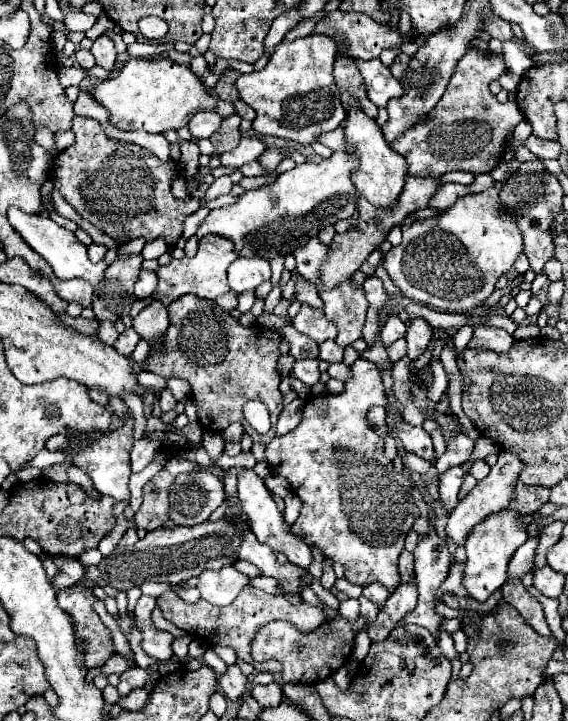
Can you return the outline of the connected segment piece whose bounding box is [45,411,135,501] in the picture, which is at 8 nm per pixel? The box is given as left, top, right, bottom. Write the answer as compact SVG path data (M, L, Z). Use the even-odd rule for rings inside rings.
M129 411L129 417L125 419L123 427L117 431L91 431L91 433L75 433L75 431L65 431L59 433L51 439L47 439L45 449L47 451L61 451L75 467L83 469L91 479L95 489L101 495L109 495L115 501L129 501L129 451L133 447L133 413Z

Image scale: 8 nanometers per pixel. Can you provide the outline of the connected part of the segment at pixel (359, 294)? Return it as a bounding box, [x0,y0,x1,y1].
[319,279,367,347]

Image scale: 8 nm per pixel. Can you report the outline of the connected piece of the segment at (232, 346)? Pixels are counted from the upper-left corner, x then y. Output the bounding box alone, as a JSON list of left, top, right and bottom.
[143,295,283,443]

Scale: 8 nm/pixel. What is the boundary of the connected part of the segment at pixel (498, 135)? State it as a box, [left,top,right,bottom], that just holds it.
[391,47,525,177]

